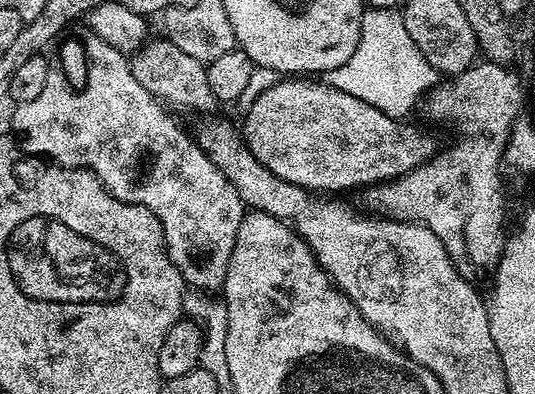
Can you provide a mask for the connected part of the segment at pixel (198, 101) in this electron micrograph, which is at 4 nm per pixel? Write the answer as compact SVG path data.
M160 36L157 42L152 41L145 41L144 45L131 55L134 80L138 80L138 84L142 84L146 92L150 92L173 111L217 109L216 97L214 92L210 92L210 83L206 80L207 65L194 60L194 56L186 56L186 52L168 41L167 37Z

